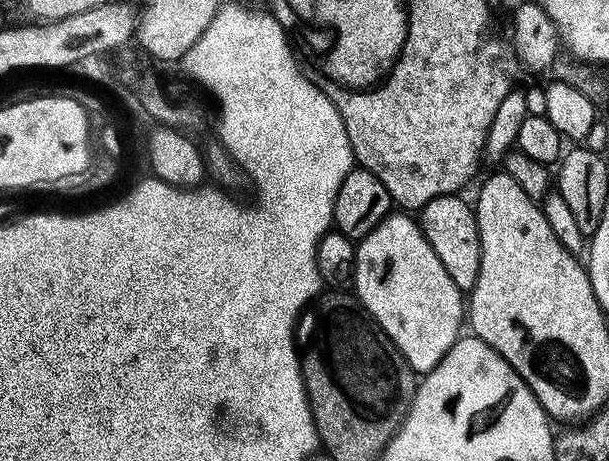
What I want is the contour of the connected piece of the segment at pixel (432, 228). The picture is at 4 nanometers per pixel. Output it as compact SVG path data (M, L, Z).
M458 193L442 195L440 198L429 200L418 211L417 217L423 225L423 234L427 237L426 245L432 254L438 258L445 272L455 282L461 292L469 292L475 286L479 275L479 257L481 244L479 243L479 225L475 219L472 203L461 198Z

